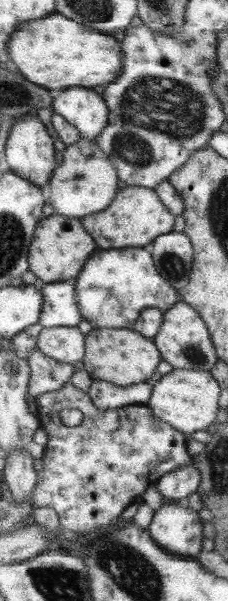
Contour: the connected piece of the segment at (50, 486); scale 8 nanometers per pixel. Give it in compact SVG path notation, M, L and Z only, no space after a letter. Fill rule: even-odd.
M70 382L61 390L42 394L35 401L48 443L42 460L43 470L39 472L38 485L33 493L32 507L53 508L67 530L83 532L86 537L95 536L97 528L115 524L125 508L141 498L149 486L156 486L163 476L177 471L177 468L194 465L194 457L187 452L187 436L156 417L148 406L129 405L121 409L101 410L92 401L90 393L79 390ZM65 408L77 408L82 412L83 420L78 427L67 428L61 422L61 410Z

